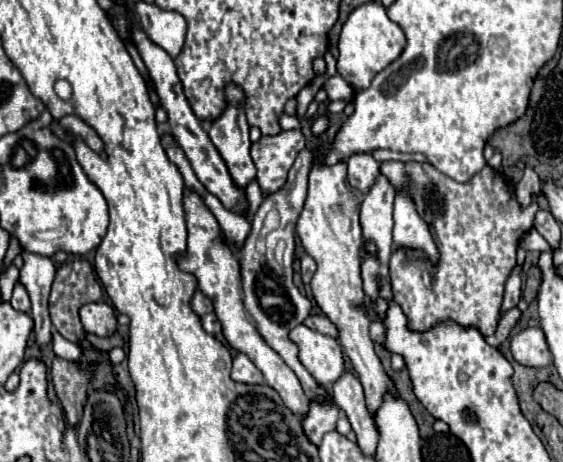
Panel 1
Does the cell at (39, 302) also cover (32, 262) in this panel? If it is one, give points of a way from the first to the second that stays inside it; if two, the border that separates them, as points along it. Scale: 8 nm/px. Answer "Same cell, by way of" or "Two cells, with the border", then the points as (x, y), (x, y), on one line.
Same cell, by way of (33, 286)

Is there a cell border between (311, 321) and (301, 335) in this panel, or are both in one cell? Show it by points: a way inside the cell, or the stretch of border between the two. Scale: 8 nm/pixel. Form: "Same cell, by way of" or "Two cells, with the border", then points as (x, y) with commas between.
Two cells, with the border (304, 323), (308, 328), (312, 328), (312, 330), (316, 330), (320, 334), (337, 339)

